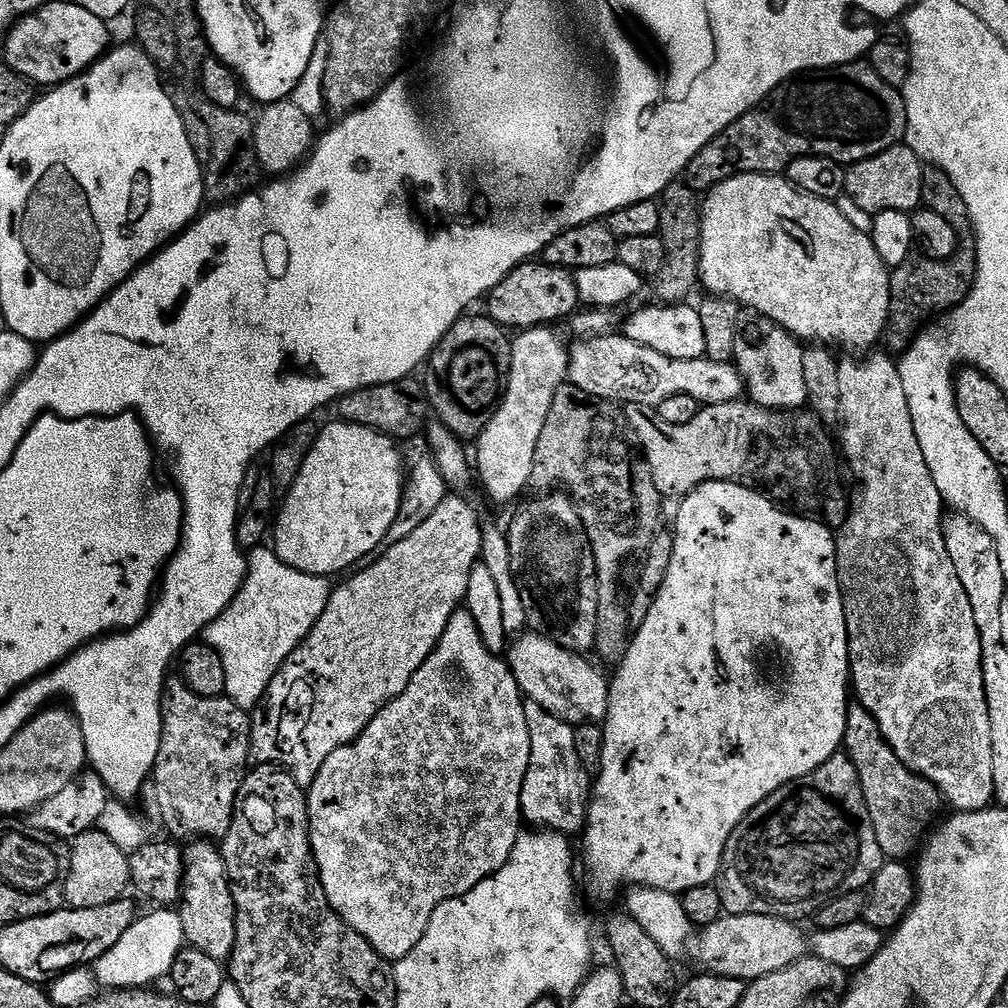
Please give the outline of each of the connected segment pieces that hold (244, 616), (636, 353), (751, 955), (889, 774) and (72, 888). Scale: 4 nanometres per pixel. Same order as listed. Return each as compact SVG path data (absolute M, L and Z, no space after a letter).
M261 546L253 548L247 553L248 575L244 578L244 585L230 602L226 610L202 633L203 643L218 650L218 658L222 658L222 666L226 666L226 695L238 707L252 710L268 693L270 682L287 664L292 651L310 634L312 627L322 618L326 610L326 602L330 595L330 584L323 576L311 576L302 570L294 570L286 566L276 557L271 547Z
M596 334L593 340L580 340L571 345L568 354L568 380L578 390L590 394L595 400L606 400L617 406L641 404L647 408L659 409L666 398L674 398L674 394L686 394L701 404L721 404L734 402L745 395L744 379L735 363L714 362L707 358L687 360L686 358L666 358L666 354L658 354L658 350L650 350L650 346L638 346L623 334Z
M742 914L741 916L721 916L718 922L714 922L709 928L699 933L696 944L696 956L700 959L701 969L707 970L714 976L725 976L735 980L751 982L762 978L766 974L774 974L774 970L786 970L794 962L798 962L809 951L810 944L799 932L797 925L790 920L763 916L762 914Z
M859 702L849 707L842 748L848 753L860 775L862 794L870 810L870 822L874 826L874 834L878 834L878 846L885 857L896 862L903 861L908 858L904 856L910 855L912 851L915 853L925 843L926 837L941 819L940 792L925 776L911 772L901 762L898 754L894 754L894 750L886 742L872 713L866 711Z
M99 830L83 832L71 841L72 857L70 858L70 874L66 878L64 903L69 908L93 908L106 906L110 902L121 899L124 891L131 885L131 862L129 853L118 850L106 834Z

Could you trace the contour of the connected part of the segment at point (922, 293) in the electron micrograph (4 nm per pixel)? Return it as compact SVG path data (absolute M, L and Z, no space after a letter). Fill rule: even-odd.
M961 247L949 260L932 260L923 254L913 254L902 266L890 272L890 310L886 329L887 351L903 354L912 346L918 333L931 316L939 312L951 313L952 309L967 298L976 281L976 254L971 247Z

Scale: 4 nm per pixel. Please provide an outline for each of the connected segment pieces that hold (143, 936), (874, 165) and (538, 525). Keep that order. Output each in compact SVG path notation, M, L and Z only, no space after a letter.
M157 907L156 912L141 915L118 940L117 945L106 950L102 958L94 961L97 985L104 990L147 989L155 980L171 977L172 967L178 954L186 947L182 918L171 907Z
M901 142L890 150L882 150L882 154L874 154L874 158L866 158L862 162L851 165L846 171L845 193L864 210L873 214L886 210L898 210L909 214L921 207L924 195L922 182L926 165L923 160Z
M556 490L551 494L537 495L535 498L537 500L525 499L519 505L521 508L517 510L512 525L507 525L506 528L510 546L510 566L516 576L518 594L522 594L522 606L526 606L528 628L540 633L541 636L550 638L558 646L571 652L591 653L596 646L598 606L600 605L598 594L600 584L596 581L594 550L588 545L584 523L571 496Z

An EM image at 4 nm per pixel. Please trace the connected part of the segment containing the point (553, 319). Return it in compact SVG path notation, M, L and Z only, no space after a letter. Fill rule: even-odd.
M529 262L527 264L519 264L519 266L512 271L507 278L505 278L502 282L498 282L498 286L494 286L494 290L488 293L486 297L486 305L488 304L488 309L486 309L486 315L488 319L493 320L496 324L500 325L501 328L505 330L513 330L512 328L516 328L515 330L527 330L530 328L543 328L545 326L556 326L556 323L559 320L564 320L568 315L571 317L573 313L577 311L576 307L581 307L582 301L580 299L580 291L578 290L578 286L576 285L576 277L573 273L569 272L566 268L555 268L554 266L550 266L549 264L543 262Z

